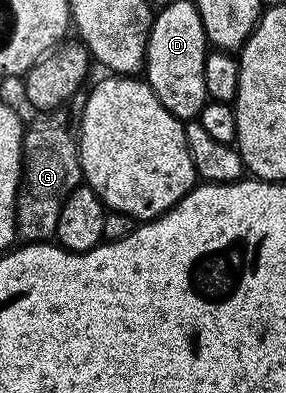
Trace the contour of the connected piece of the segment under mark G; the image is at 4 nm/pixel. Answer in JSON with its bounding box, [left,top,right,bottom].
[16,92,85,243]

